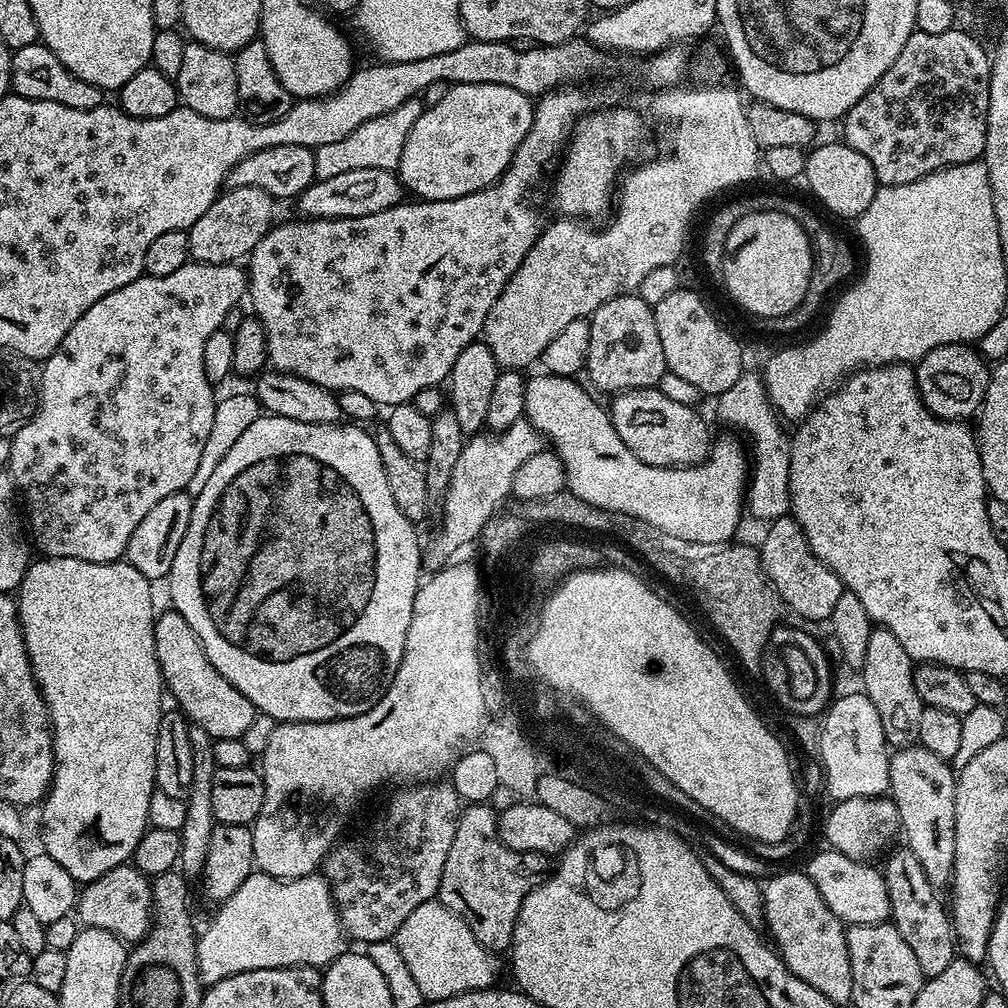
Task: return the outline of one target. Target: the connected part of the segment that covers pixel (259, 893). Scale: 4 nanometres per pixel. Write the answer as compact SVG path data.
M253 871L252 875L234 890L229 900L219 905L216 917L208 929L199 933L196 941L196 964L200 967L200 979L211 986L222 978L248 970L263 968L298 968L301 966L327 966L345 951L345 933L340 927L340 915L332 901L332 890L323 875L300 876L296 880L279 880L265 872Z

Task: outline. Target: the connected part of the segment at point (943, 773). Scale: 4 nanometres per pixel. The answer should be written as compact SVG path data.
M919 746L897 748L888 762L888 786L895 801L906 846L918 858L926 878L940 890L954 870L955 790L957 773L949 761Z

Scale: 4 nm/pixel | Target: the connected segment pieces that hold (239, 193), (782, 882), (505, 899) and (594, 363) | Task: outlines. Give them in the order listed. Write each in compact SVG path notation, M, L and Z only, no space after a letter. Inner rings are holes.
M247 182L241 183L241 188L229 187L221 191L216 201L187 229L188 248L195 259L201 264L223 264L236 262L247 257L258 246L258 242L273 227L272 211L278 207L271 192L256 188Z
M807 871L778 873L769 884L763 885L763 897L767 935L774 941L780 959L795 976L810 982L814 990L825 993L831 990L833 983L851 973L846 925L822 902L822 894L818 894L818 886L814 886Z
M476 802L465 807L460 814L460 821L454 830L454 842L450 842L450 854L446 854L446 866L442 870L442 882L438 899L448 905L461 916L465 917L474 930L474 938L482 942L489 952L497 954L511 949L514 926L518 918L518 910L532 887L533 881L528 881L528 872L524 869L521 853L510 850L502 842L496 825L497 813L487 803Z
M625 294L607 300L597 312L592 313L586 376L592 379L593 389L601 388L604 392L619 394L628 391L629 388L655 388L659 385L665 371L666 361L662 354L662 338L658 338L658 326L653 305L647 304L639 294Z

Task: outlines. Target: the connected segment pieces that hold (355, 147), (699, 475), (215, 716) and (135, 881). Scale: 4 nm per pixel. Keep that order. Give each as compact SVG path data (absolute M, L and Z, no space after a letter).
M416 98L407 100L402 106L388 111L386 115L375 116L362 126L358 126L344 139L327 143L315 149L315 170L319 180L332 178L343 172L358 169L384 169L395 171L401 160L402 146L414 123L421 117L424 106Z
M539 374L533 380L529 379L526 383L526 402L524 403L524 416L529 420L537 432L545 441L552 440L551 447L554 449L560 461L564 464L564 475L566 477L567 491L573 492L578 498L582 498L582 502L588 502L590 506L601 508L602 510L610 510L611 512L621 512L627 516L632 516L634 519L640 519L643 524L656 526L658 530L665 531L666 534L672 535L676 539L680 539L685 545L691 544L712 544L711 546L724 546L733 539L732 535L736 532L736 527L740 524L740 515L745 515L746 512L746 485L749 483L750 477L750 460L738 441L732 436L724 436L720 441L713 443L708 450L708 457L700 461L699 464L689 464L678 468L659 468L653 464L647 464L638 459L632 449L628 447L626 442L622 442L622 438L616 433L616 427L612 424L612 418L607 407L604 408L591 396L593 393L587 387L583 388L579 383L579 379L570 376L554 376L551 374Z
M161 611L155 617L154 632L156 657L160 663L160 675L167 691L169 688L173 698L184 707L185 714L192 719L191 723L195 727L206 730L206 734L212 737L213 741L241 739L246 734L246 730L250 730L250 724L258 714L250 698L243 696L222 672L219 676L212 676L212 680L204 680L204 704L200 704L200 700L196 700L196 688L192 688L192 680L184 676L184 672L188 672L188 668L184 668L184 652L176 652L176 648L172 648L172 640L176 640L176 632L172 632L172 636L164 632L164 624L168 624L168 620L172 620L172 611Z
M131 863L119 864L114 870L102 874L102 878L79 889L74 912L81 925L101 928L125 942L139 942L148 935L154 923L149 877Z

